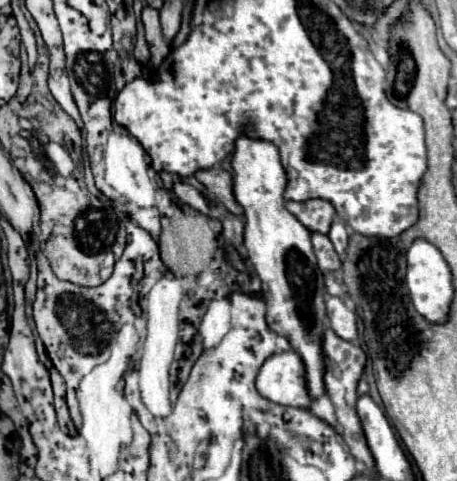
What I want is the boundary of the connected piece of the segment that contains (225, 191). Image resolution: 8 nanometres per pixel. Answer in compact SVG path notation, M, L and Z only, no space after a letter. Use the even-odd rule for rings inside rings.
M214 165L214 167L208 167L208 169L198 169L196 173L196 179L206 187L206 191L216 197L216 201L220 205L224 205L230 213L234 215L242 215L244 209L236 203L234 195L232 195L232 177L228 171L224 171L220 165Z

